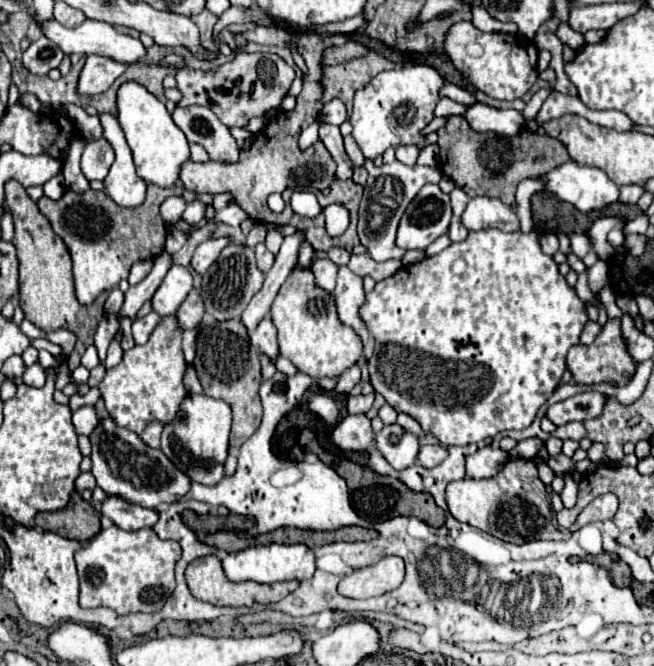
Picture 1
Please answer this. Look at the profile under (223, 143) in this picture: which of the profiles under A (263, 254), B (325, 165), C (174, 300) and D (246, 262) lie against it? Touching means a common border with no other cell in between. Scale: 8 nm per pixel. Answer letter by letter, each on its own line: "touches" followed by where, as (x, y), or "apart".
A: apart
B: touches (223, 162)
C: apart
D: apart

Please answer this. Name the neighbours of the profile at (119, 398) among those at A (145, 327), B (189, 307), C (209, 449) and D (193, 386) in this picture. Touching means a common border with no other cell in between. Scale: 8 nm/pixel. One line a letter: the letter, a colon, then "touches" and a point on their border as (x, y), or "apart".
A: touches (151, 333)
B: touches (176, 323)
C: touches (178, 412)
D: touches (182, 379)

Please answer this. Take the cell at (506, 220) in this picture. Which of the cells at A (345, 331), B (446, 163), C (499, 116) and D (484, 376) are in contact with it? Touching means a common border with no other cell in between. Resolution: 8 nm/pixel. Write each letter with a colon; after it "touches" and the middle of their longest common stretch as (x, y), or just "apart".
A: apart
B: touches (494, 197)
C: apart
D: touches (495, 228)

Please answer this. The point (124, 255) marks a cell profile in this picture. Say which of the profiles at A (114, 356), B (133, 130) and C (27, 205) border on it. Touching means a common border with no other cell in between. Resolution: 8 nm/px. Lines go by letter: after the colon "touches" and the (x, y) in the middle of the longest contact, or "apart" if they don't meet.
A: apart
B: touches (163, 187)
C: touches (68, 253)

